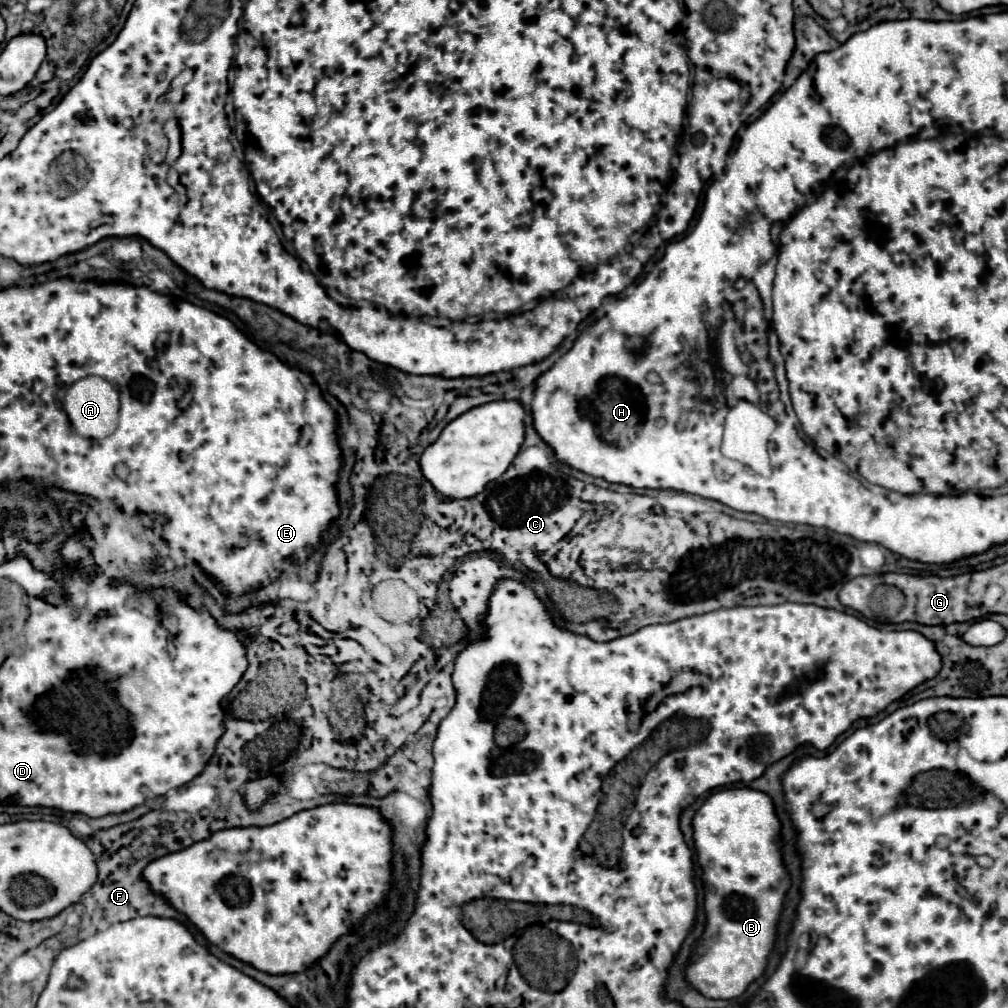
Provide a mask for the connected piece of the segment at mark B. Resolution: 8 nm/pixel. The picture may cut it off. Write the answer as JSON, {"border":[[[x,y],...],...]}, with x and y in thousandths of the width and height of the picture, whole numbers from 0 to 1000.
{"border":[[[723,782],[705,788],[689,806],[688,831],[691,853],[697,861],[697,873],[701,879],[701,919],[695,933],[691,935],[689,954],[682,960],[682,972],[701,990],[725,992],[735,988],[745,974],[757,968],[771,933],[771,919],[779,901],[779,887],[785,881],[785,869],[777,853],[775,815],[771,812],[767,794],[759,786],[747,782]]]}

